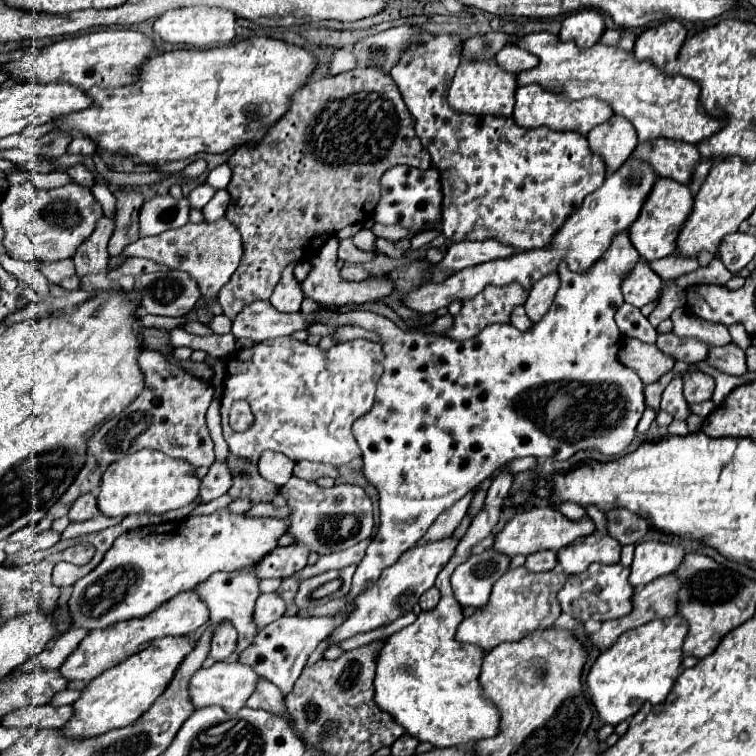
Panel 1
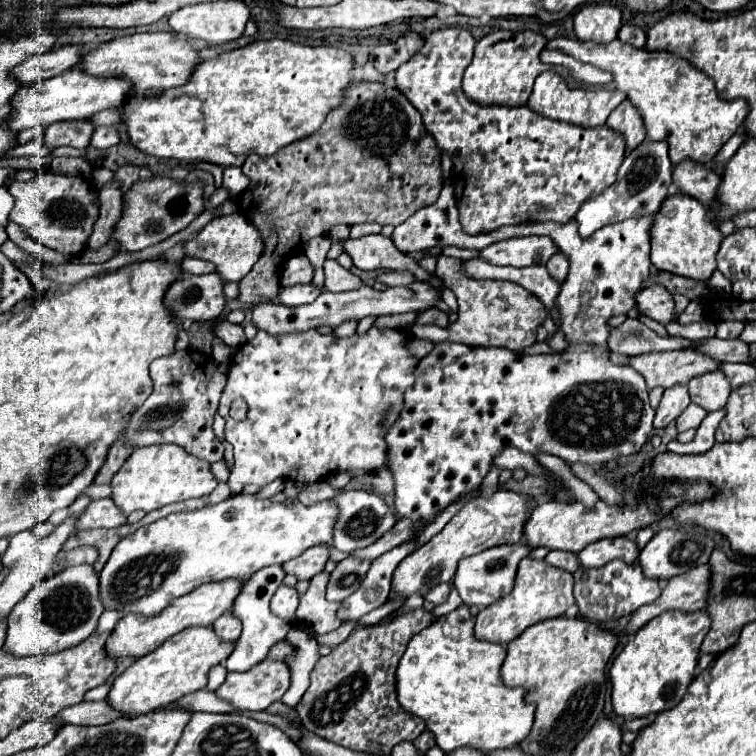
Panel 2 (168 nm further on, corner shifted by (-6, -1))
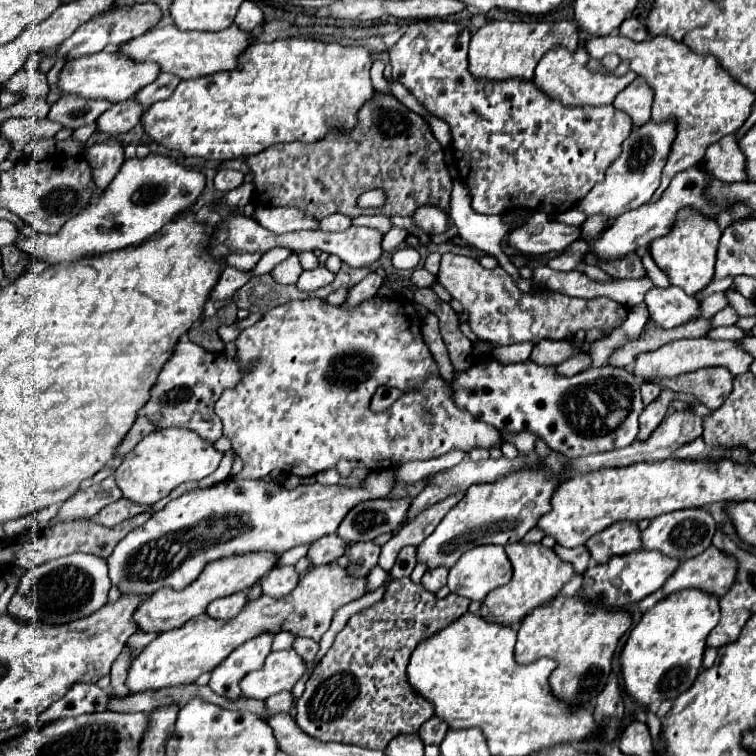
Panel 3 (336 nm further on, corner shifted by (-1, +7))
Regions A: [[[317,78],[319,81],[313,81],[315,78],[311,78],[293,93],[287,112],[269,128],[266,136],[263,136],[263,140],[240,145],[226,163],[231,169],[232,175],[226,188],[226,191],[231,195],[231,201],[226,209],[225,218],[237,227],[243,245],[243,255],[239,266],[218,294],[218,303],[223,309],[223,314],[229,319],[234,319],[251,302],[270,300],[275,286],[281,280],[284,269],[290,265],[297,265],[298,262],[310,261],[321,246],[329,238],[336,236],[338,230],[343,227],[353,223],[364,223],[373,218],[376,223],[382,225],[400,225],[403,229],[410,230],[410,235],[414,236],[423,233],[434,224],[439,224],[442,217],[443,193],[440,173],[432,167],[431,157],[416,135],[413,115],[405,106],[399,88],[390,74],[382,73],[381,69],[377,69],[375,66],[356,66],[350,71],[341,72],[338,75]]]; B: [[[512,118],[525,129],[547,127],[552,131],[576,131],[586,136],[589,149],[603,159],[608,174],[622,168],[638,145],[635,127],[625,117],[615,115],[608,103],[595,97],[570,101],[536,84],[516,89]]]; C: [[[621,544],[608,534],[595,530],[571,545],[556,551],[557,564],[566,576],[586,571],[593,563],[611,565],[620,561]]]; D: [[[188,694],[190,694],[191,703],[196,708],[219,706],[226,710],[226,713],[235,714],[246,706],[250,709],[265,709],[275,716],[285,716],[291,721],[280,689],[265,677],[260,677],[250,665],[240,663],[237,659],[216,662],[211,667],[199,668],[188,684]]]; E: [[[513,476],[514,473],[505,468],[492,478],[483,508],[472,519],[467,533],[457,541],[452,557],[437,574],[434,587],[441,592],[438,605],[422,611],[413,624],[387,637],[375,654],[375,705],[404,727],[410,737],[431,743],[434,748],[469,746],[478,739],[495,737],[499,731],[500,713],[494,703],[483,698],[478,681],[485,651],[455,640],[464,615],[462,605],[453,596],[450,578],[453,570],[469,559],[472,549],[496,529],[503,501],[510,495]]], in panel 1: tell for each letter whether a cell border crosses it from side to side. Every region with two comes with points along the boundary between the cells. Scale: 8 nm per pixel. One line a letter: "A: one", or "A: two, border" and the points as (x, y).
A: two, border (431, 166), (416, 168), (395, 164), (388, 168), (378, 180), (379, 198), (373, 217)
B: two, border (613, 113), (607, 120), (597, 124), (586, 136)
C: one
D: two, border (259, 676), (253, 691), (246, 701), (246, 705)
E: one

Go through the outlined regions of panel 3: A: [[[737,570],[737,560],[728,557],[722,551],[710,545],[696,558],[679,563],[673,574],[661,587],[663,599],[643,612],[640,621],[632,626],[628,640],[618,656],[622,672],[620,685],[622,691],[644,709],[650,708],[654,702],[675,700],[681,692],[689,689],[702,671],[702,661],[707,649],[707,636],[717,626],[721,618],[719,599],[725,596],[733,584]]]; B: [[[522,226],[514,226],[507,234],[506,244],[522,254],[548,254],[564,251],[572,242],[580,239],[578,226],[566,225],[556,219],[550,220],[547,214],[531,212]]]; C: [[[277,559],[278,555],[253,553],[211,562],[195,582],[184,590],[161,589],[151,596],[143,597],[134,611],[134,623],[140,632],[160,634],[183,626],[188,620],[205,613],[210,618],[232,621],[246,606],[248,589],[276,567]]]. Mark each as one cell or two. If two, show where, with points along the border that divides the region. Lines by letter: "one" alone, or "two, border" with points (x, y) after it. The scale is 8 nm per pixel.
A: two, border (663, 598), (683, 589), (695, 588), (718, 599)
B: one
C: two, border (246, 591), (214, 599), (207, 606), (205, 612)

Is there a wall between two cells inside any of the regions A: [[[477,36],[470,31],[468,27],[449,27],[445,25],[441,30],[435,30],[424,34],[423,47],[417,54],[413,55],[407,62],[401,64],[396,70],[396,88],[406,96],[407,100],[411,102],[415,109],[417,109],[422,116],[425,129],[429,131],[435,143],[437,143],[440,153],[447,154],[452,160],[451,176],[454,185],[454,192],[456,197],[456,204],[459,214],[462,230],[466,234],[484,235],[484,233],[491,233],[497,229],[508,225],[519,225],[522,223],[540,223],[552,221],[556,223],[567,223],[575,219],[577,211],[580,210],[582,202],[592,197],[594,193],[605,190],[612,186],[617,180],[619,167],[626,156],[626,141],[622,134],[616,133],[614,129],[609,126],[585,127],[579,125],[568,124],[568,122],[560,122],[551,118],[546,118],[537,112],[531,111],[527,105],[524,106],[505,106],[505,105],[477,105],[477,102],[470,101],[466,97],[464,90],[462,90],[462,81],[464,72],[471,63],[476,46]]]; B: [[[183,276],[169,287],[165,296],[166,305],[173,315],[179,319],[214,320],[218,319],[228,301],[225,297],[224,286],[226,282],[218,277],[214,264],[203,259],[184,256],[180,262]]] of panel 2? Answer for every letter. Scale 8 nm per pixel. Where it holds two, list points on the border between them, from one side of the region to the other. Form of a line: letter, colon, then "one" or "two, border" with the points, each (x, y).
A: one
B: two, border (215, 273), (199, 274), (183, 274)

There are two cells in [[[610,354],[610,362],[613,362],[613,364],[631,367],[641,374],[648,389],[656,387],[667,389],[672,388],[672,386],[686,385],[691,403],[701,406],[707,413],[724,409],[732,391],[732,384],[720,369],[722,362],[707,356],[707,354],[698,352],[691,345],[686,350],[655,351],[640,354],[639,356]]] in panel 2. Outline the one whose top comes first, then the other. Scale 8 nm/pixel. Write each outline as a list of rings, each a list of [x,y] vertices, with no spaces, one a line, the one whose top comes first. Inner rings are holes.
[[[689,345],[686,350],[655,351],[648,352],[648,354],[640,354],[639,356],[610,354],[610,362],[613,362],[613,364],[631,367],[635,369],[637,373],[641,374],[645,379],[645,384],[648,389],[656,387],[667,389],[672,388],[672,386],[687,385],[692,378],[714,372],[714,370],[720,369],[722,366],[722,362],[707,356],[707,354],[698,352],[696,348],[691,345]]]
[[[721,369],[692,378],[686,387],[691,403],[701,406],[707,413],[724,409],[732,391],[732,384]]]

